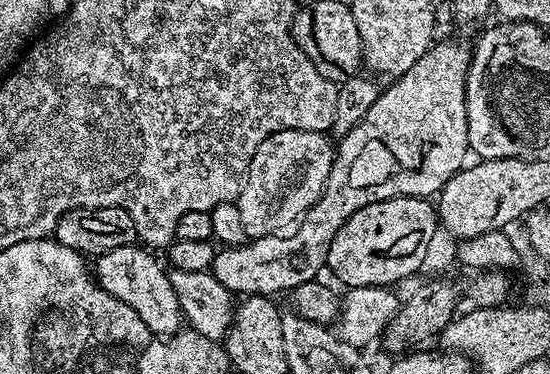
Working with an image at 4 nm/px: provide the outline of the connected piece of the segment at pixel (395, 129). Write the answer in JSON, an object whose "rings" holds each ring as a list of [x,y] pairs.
{"rings":[[[439,40],[432,44],[425,56],[421,56],[421,60],[417,60],[417,64],[409,68],[409,72],[387,84],[391,86],[384,85],[380,89],[373,108],[365,112],[365,116],[344,138],[338,139],[325,188],[317,201],[307,208],[297,228],[264,238],[253,238],[243,245],[220,249],[211,261],[210,273],[221,280],[221,284],[225,284],[225,288],[235,296],[276,296],[282,290],[296,290],[301,284],[316,281],[322,275],[319,273],[324,273],[333,236],[341,232],[345,220],[349,220],[353,212],[390,198],[430,199],[438,195],[448,180],[463,169],[469,158],[467,73],[471,67],[472,53],[472,47],[463,42]]]}

